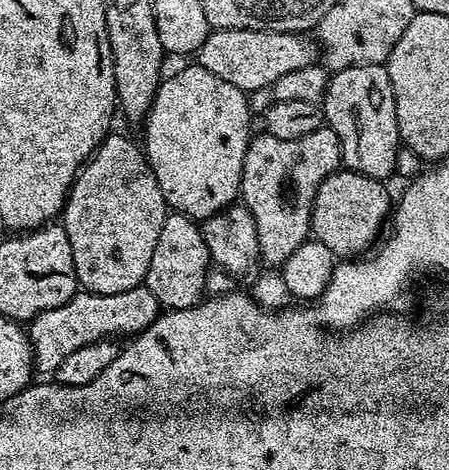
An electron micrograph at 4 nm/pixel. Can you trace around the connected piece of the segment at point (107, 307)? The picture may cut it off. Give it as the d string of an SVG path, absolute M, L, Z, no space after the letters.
M146 286L126 289L126 293L95 295L93 291L77 290L66 305L58 309L46 309L46 313L36 315L27 324L26 334L32 346L32 362L41 376L51 376L78 349L103 339L112 339L116 335L135 337L162 314L160 303Z

